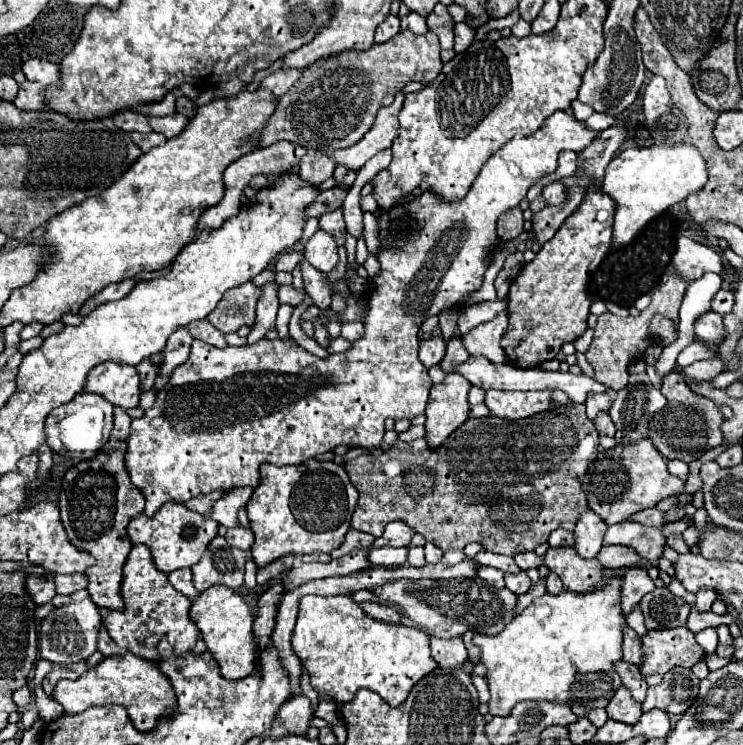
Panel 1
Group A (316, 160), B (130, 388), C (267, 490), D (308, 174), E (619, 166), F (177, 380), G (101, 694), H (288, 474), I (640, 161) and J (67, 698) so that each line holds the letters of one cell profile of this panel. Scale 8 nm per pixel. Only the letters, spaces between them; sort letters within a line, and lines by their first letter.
A D
B
C H
E I
F
G J

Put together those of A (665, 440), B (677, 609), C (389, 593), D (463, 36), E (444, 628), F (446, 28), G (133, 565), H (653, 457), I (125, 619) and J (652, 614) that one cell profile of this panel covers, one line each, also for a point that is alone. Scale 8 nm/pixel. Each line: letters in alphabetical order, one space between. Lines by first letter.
A
B J
C E
D
F
G I
H

